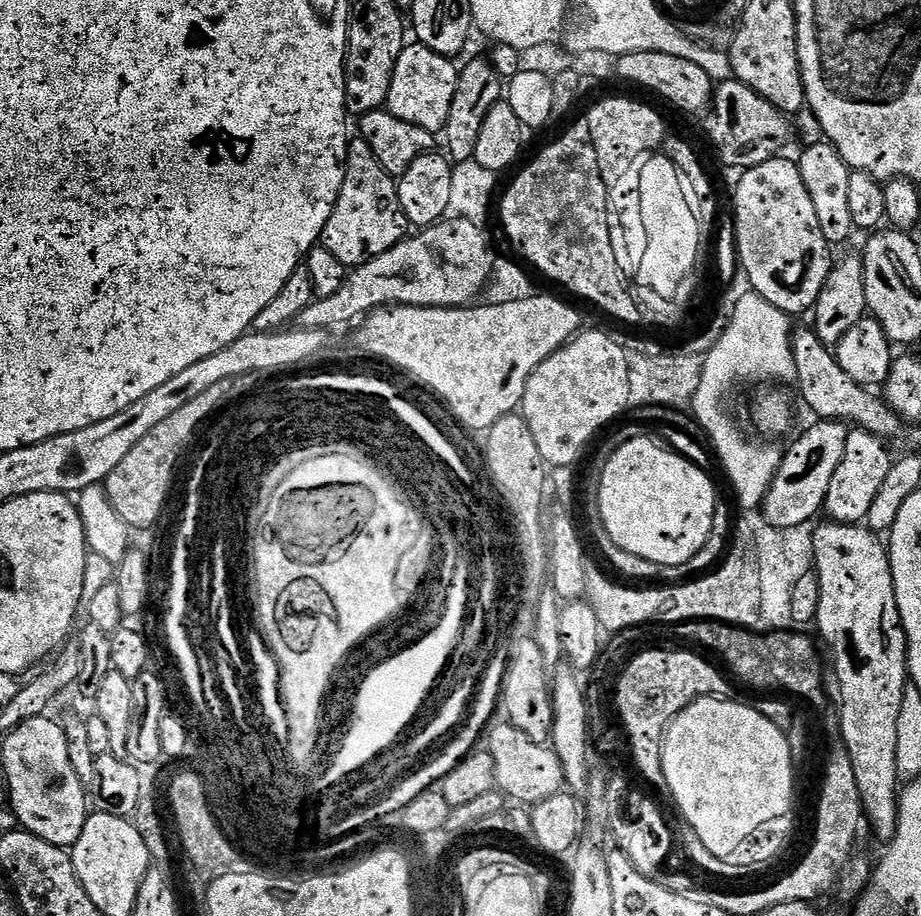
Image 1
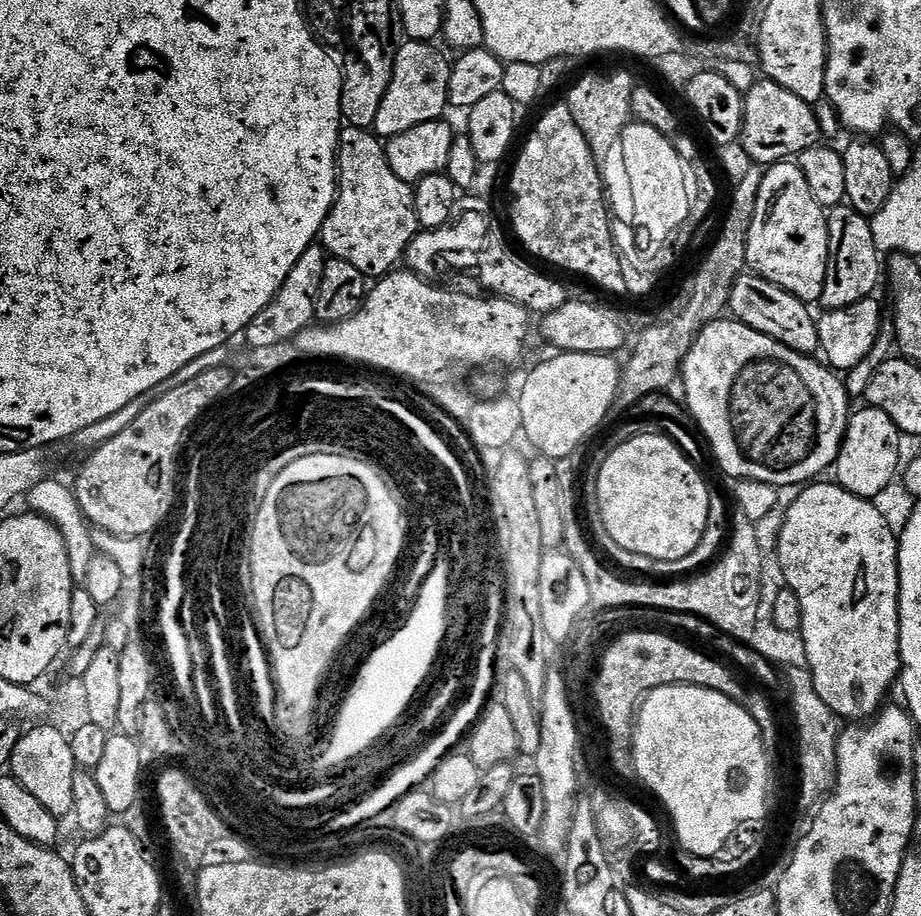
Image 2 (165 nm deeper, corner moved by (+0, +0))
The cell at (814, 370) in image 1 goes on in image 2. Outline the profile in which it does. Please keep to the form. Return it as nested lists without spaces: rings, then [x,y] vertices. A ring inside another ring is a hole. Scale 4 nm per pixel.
[[[742,274],[734,282],[728,308],[735,319],[782,342],[790,350],[805,354],[820,352],[820,339],[816,329],[818,320],[815,315],[812,317],[813,309],[794,294],[774,286],[774,282],[766,282],[766,278],[755,274]]]

